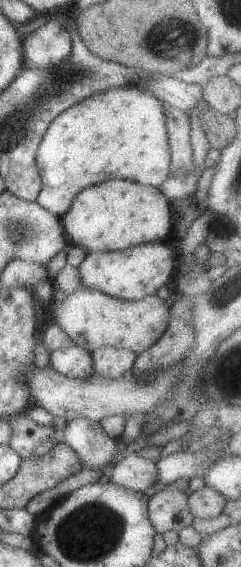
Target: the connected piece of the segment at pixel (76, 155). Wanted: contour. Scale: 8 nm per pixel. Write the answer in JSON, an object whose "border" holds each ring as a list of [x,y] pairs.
{"border":[[[134,86],[96,93],[63,110],[38,143],[35,163],[41,189],[35,200],[61,217],[78,191],[110,179],[128,179],[156,187],[169,176],[169,144],[162,102]]]}

